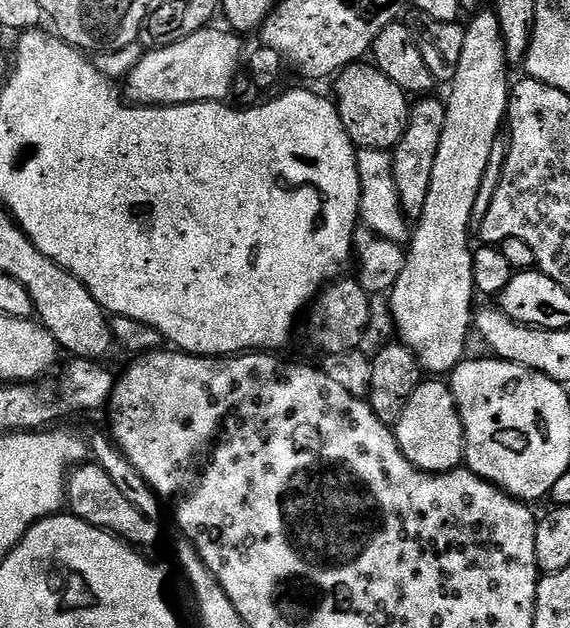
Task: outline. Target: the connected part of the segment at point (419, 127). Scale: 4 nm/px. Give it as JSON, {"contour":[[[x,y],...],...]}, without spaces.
{"contour":[[[421,98],[409,110],[409,121],[403,138],[392,149],[393,177],[399,194],[401,210],[410,221],[421,219],[423,206],[427,206],[427,190],[431,190],[431,169],[435,167],[435,158],[439,154],[439,138],[443,138],[443,126],[447,122],[446,101]]]}

